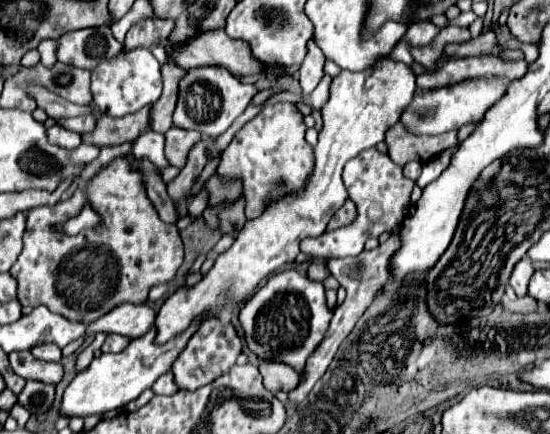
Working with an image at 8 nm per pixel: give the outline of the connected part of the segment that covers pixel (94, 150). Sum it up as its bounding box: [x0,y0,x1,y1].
[70,143,100,163]

